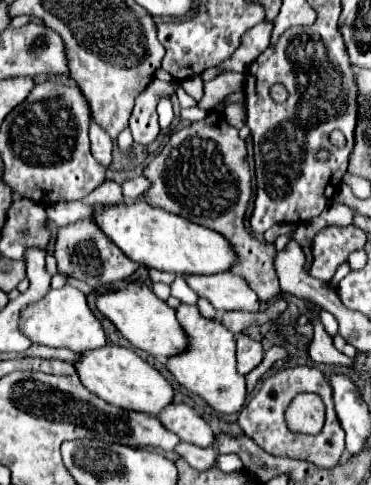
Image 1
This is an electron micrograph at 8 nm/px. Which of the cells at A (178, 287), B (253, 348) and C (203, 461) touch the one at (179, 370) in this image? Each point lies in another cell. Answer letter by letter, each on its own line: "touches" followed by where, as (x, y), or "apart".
A: touches (189, 305)
B: touches (236, 357)
C: apart

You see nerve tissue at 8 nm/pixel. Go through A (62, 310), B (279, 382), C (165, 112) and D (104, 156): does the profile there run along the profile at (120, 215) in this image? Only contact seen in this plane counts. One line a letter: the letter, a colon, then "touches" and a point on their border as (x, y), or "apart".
A: apart
B: apart
C: apart
D: apart

